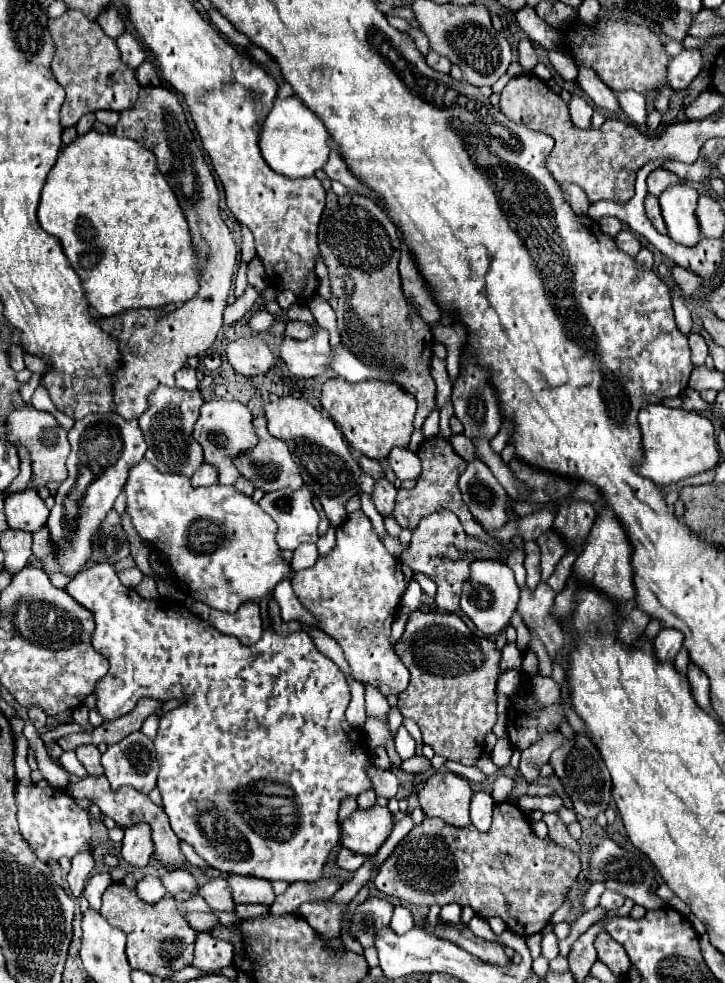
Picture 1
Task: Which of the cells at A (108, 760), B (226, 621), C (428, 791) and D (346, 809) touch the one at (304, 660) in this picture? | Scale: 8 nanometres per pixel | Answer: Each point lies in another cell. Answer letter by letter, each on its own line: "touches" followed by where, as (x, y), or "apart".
A: touches (157, 763)
B: touches (220, 630)
C: apart
D: touches (339, 808)

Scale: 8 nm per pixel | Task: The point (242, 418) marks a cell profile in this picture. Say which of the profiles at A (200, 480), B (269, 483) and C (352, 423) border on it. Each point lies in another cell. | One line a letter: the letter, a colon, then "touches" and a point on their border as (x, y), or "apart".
A: touches (214, 467)
B: touches (247, 451)
C: apart

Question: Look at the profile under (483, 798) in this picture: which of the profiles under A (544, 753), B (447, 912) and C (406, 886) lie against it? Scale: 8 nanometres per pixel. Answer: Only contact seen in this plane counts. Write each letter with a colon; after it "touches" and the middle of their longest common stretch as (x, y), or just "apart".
A: apart
B: apart
C: touches (490, 824)

